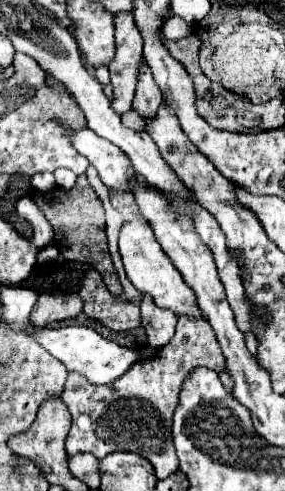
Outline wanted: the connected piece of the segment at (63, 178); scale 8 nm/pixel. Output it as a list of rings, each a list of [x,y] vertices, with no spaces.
[[[57,169],[55,171],[55,179],[57,179],[57,185],[63,189],[63,191],[71,191],[75,181],[77,181],[77,175],[73,175],[71,171],[67,169]]]

